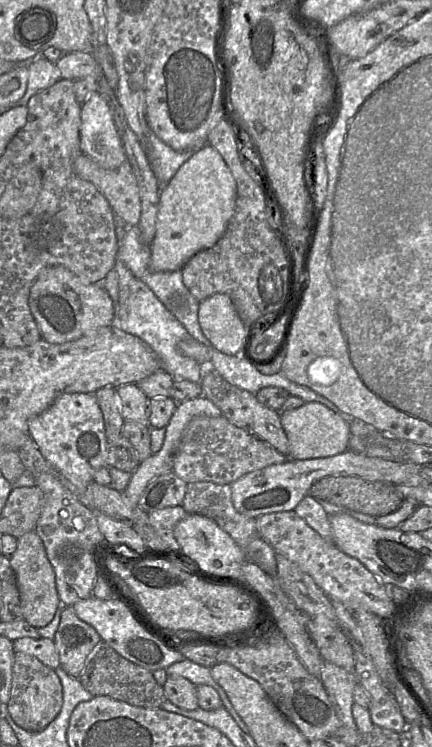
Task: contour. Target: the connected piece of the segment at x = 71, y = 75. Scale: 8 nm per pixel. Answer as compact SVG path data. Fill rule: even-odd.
M74 51L63 54L56 62L62 79L80 80L86 77L99 79L104 73L92 53Z

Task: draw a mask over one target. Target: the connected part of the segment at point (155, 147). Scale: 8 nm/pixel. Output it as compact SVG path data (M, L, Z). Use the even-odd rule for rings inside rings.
M150 133L145 147L149 165L161 186L167 185L180 167L195 153L194 150L177 151Z

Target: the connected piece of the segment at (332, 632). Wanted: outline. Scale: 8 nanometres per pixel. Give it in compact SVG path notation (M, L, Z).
M324 615L313 616L308 622L308 632L325 661L354 670L354 650L338 621L331 621Z

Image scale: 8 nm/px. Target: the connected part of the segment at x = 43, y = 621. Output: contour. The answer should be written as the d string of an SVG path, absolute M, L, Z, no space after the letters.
M35 530L18 538L18 546L10 558L19 591L20 607L24 620L34 628L48 625L54 618L60 599L54 569L49 562L43 541Z

